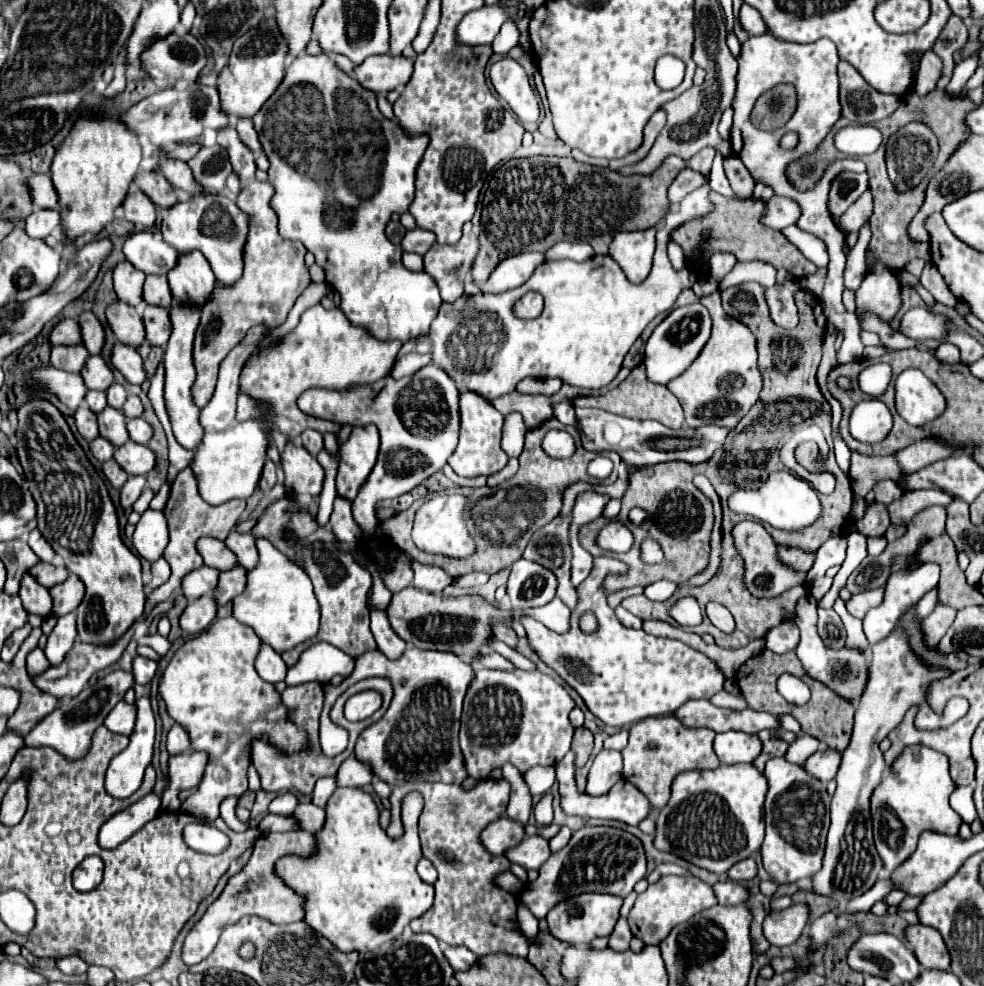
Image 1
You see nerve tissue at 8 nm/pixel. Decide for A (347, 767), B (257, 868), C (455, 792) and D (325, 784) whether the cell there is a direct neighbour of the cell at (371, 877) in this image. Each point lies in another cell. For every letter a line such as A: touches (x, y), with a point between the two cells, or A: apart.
A: touches (349, 786)
B: touches (289, 886)
C: touches (426, 910)
D: touches (329, 797)

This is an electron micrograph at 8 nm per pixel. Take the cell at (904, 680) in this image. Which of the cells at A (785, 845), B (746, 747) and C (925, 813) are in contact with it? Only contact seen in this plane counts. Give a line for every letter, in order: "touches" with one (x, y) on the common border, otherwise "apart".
A: touches (826, 835)
B: apart
C: touches (871, 822)

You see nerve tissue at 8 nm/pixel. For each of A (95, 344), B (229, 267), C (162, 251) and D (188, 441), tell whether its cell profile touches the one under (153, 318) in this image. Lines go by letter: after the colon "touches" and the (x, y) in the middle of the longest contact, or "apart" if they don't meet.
A: apart
B: apart
C: apart
D: touches (171, 327)

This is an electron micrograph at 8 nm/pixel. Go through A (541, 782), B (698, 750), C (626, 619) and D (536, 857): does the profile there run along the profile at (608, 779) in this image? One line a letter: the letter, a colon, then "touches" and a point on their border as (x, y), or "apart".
A: apart
B: touches (622, 764)
C: apart
D: apart

